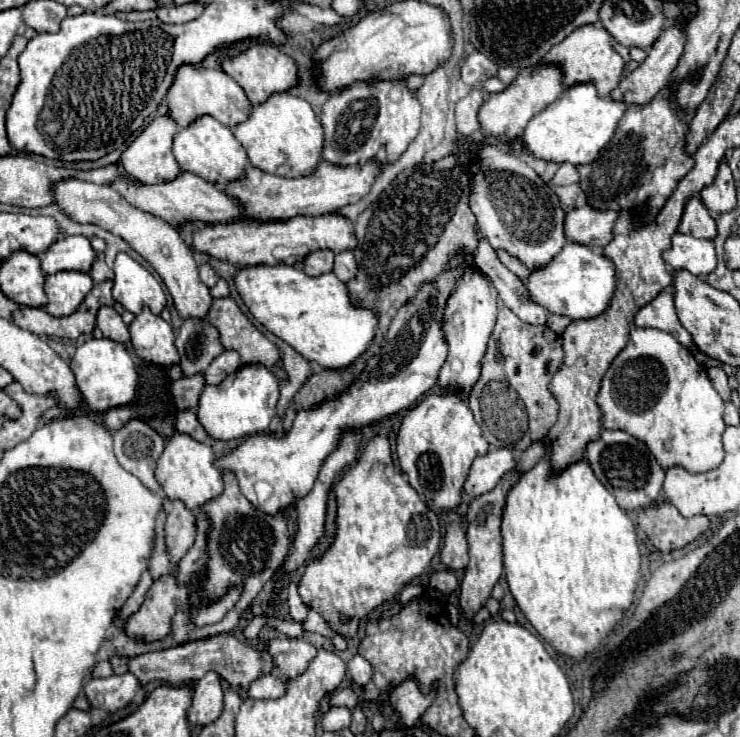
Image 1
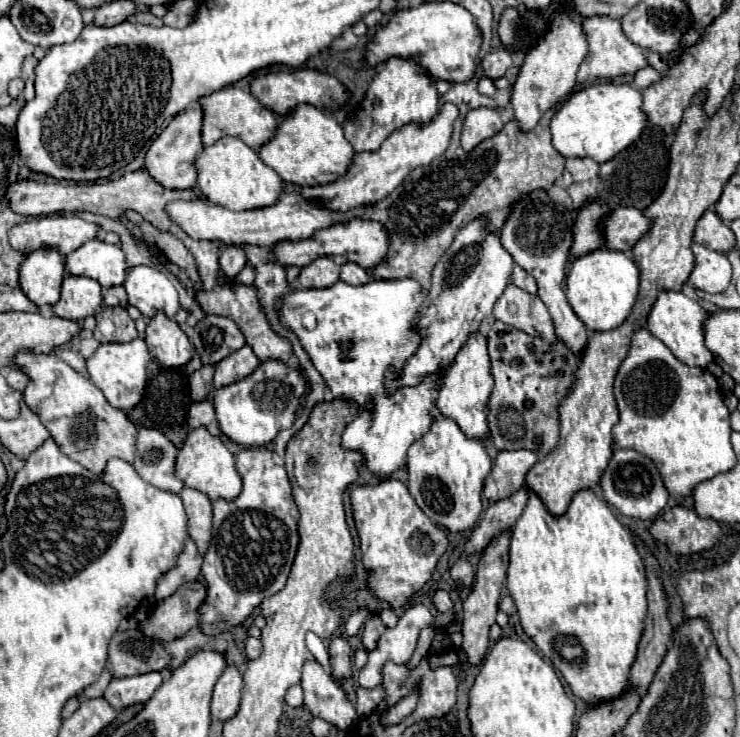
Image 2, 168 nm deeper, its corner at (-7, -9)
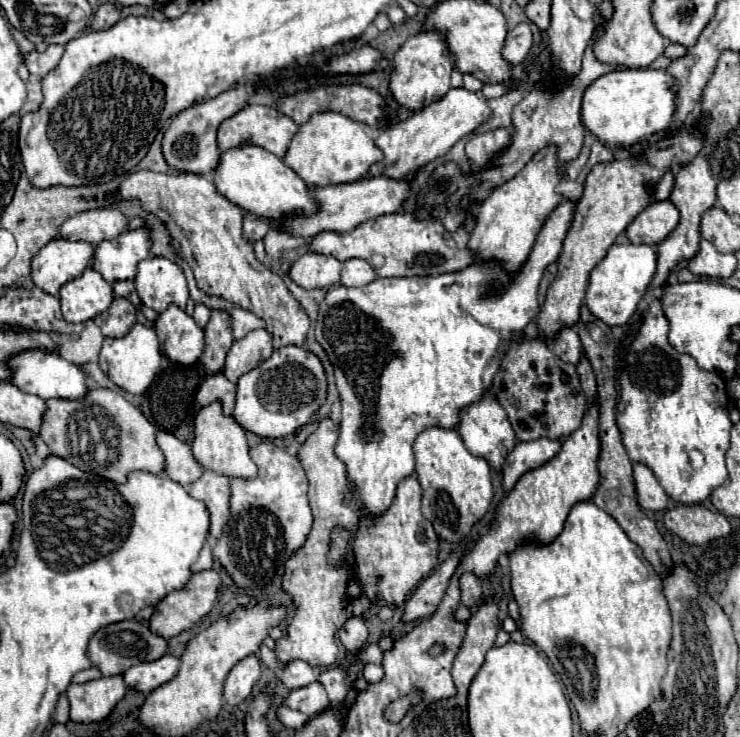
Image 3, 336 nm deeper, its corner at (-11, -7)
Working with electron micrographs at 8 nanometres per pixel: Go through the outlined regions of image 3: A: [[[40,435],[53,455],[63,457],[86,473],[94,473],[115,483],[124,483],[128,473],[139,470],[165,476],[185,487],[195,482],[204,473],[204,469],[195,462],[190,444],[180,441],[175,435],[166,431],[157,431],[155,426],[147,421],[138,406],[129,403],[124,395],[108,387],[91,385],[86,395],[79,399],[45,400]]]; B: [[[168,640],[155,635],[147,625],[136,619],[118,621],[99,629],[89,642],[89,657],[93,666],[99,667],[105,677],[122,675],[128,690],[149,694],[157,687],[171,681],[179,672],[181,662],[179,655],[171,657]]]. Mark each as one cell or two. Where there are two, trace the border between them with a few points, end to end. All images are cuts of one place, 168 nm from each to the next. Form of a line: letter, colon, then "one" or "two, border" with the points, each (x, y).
A: two, border (157, 431), (154, 438), (164, 459), (162, 475)
B: two, border (169, 652), (155, 660), (140, 662), (128, 667), (122, 674)

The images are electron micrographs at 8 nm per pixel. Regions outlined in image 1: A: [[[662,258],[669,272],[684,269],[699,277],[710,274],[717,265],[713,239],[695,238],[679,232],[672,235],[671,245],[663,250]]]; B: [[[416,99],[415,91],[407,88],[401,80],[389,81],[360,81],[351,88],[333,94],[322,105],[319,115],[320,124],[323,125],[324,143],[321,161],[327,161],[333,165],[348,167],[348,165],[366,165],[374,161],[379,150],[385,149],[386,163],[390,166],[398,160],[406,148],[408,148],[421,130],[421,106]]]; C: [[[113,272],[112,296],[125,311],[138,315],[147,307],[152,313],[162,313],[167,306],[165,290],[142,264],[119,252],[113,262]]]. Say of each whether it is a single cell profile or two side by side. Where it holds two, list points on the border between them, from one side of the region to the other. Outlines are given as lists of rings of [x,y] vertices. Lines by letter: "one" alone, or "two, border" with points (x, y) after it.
A: one
B: one
C: one

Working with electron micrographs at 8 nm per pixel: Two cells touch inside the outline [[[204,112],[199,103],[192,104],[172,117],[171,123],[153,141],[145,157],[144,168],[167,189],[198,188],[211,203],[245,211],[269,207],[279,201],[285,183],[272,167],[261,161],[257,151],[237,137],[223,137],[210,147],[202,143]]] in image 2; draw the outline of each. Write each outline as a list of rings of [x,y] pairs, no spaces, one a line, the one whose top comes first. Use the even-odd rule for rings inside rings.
[[[199,103],[190,105],[172,117],[171,123],[149,147],[144,159],[144,168],[163,187],[177,190],[197,188],[198,172],[195,160],[204,149],[202,143],[203,118],[204,112],[201,105]]]
[[[223,137],[210,147],[204,147],[197,155],[195,166],[198,172],[197,188],[211,203],[231,209],[245,211],[269,207],[279,201],[285,183],[272,167],[261,161],[257,151],[245,145],[237,137]]]

